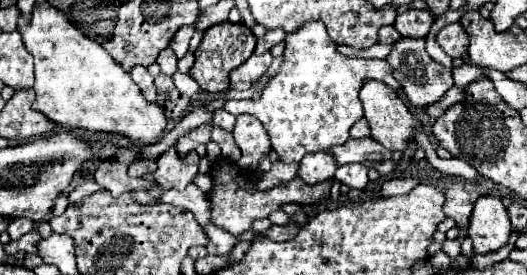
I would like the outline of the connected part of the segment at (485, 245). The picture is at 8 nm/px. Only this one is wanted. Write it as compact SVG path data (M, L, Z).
M495 195L477 199L467 235L473 239L473 253L485 255L491 251L499 251L507 245L511 235L511 223L507 209L501 199Z

